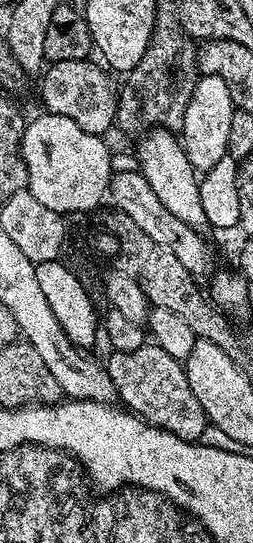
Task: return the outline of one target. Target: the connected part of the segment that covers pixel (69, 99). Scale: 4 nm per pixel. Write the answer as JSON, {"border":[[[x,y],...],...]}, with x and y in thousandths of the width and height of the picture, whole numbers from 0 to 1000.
{"border":[[[360,109],[198,114],[162,136],[166,199],[194,208],[257,212],[257,219],[289,219],[289,227],[304,227],[320,241],[423,249],[458,228],[455,214],[470,203],[474,166],[462,157],[455,164],[458,144],[403,118],[372,120],[368,114],[372,110]]]}

